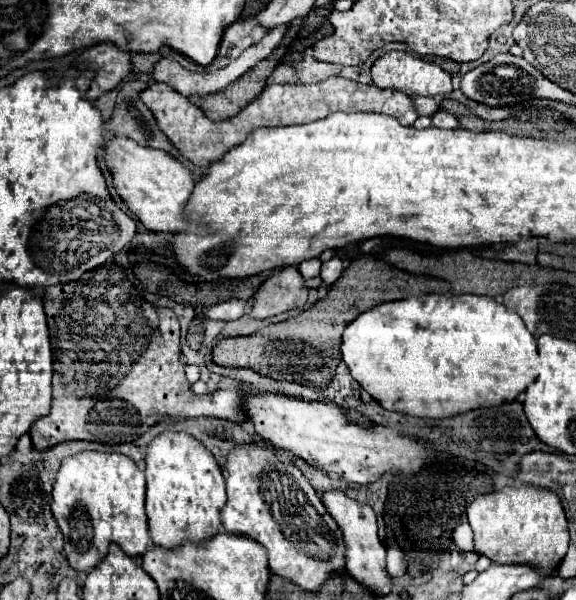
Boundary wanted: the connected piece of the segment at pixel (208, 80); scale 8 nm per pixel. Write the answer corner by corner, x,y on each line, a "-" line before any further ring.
278,26
278,28
270,30
258,44
250,46
248,50
242,52
242,56
238,56
238,58
232,60
226,68
220,68
220,70
216,70
216,72
204,72
204,74
200,74
200,72
190,72
190,70
182,68
178,62
168,60
168,58
162,58
162,60
154,66
154,80
156,80
156,82
166,82
166,84
170,84
174,90
178,90
178,92
184,94
184,96
194,96
194,94
200,94
200,96
202,96
202,94
212,94
212,92
224,90
224,88
230,86
232,82
236,82
242,74
246,74
252,66
256,66
258,62
262,62
264,58
268,58
268,56
272,54
272,50
282,42
286,30
288,30
288,26

